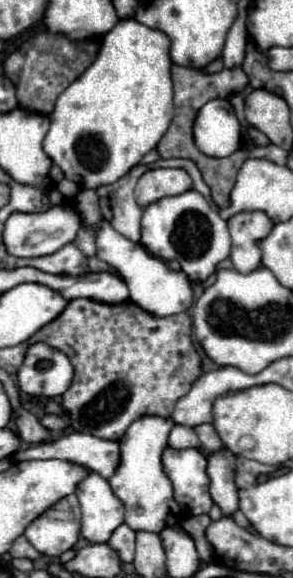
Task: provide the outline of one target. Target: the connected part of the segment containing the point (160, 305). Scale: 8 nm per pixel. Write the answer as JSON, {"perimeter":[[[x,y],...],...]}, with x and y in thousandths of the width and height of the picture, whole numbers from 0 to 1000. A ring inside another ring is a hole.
{"perimeter":[[[348,381],[334,391],[334,408],[328,408],[328,443],[355,453],[369,453],[430,488],[444,502],[444,519],[485,536],[526,543],[526,547],[587,547],[635,540],[655,529],[662,519],[662,502],[648,481],[621,467],[587,467],[573,457],[532,443],[519,443],[485,422],[464,422],[416,405],[403,405],[369,381]]]}

